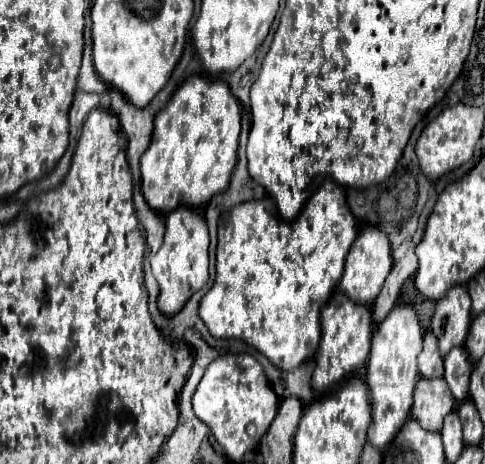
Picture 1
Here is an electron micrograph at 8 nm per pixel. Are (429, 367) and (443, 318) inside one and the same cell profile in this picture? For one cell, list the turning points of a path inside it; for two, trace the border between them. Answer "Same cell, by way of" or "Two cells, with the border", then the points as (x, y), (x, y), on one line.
Two cells, with the border (430, 328), (431, 331), (435, 334), (435, 339), (438, 339), (438, 350), (440, 351), (440, 354), (443, 357)

